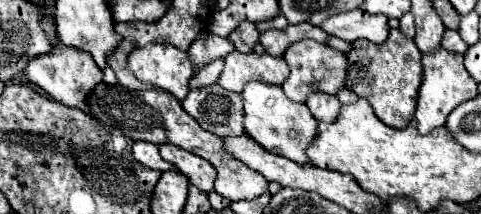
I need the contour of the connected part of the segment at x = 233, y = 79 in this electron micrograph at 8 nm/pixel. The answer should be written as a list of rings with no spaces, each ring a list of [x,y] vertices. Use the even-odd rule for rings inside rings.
[[[230,52],[224,60],[226,64],[218,78],[218,84],[232,92],[240,92],[242,86],[250,80],[258,80],[266,84],[282,84],[288,78],[286,60],[272,58],[270,54]]]

